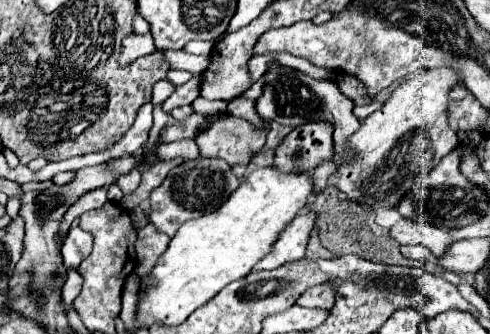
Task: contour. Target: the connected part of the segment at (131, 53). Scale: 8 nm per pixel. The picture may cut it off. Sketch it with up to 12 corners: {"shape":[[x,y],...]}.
{"shape":[[125,36],[119,64],[133,60],[157,50],[153,36]]}

